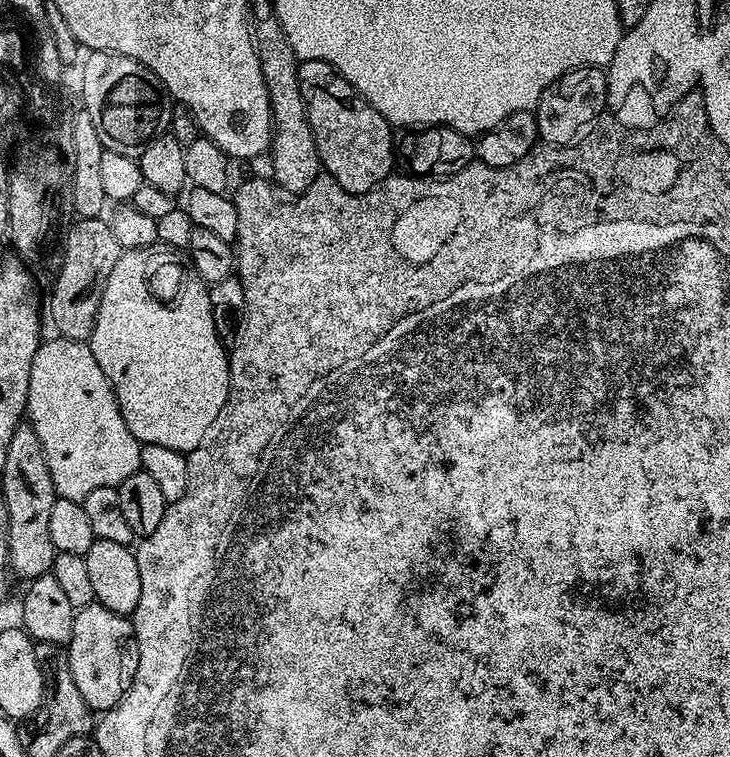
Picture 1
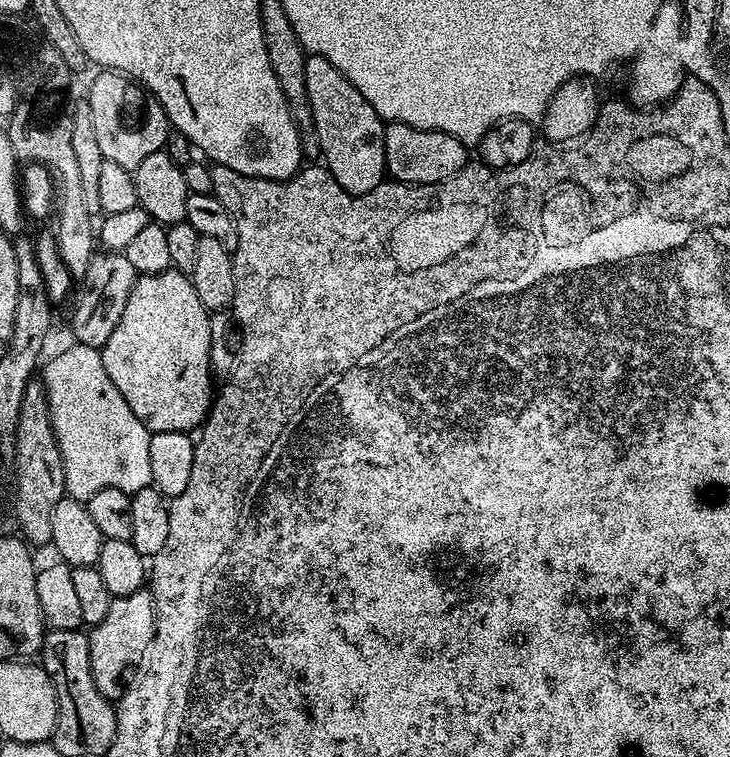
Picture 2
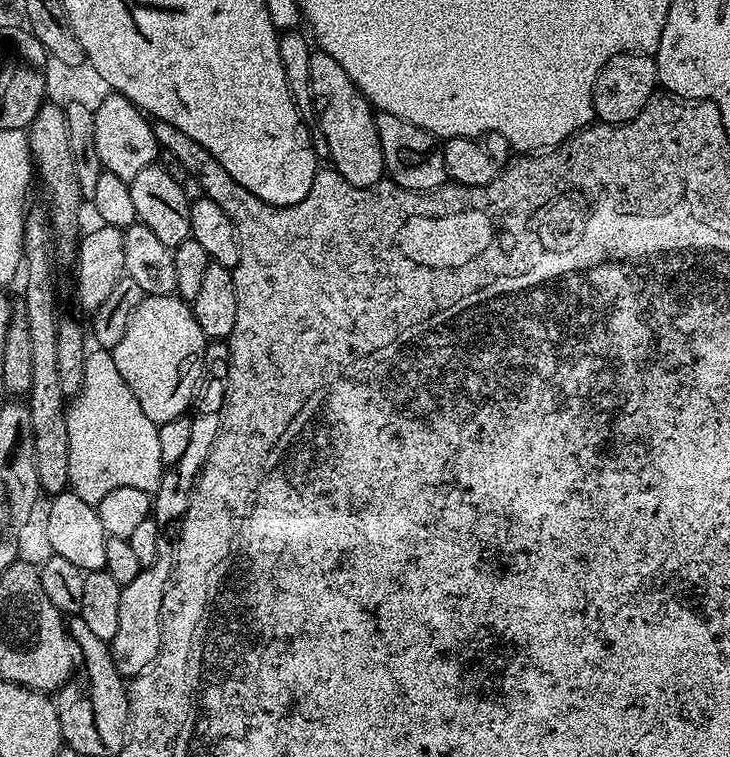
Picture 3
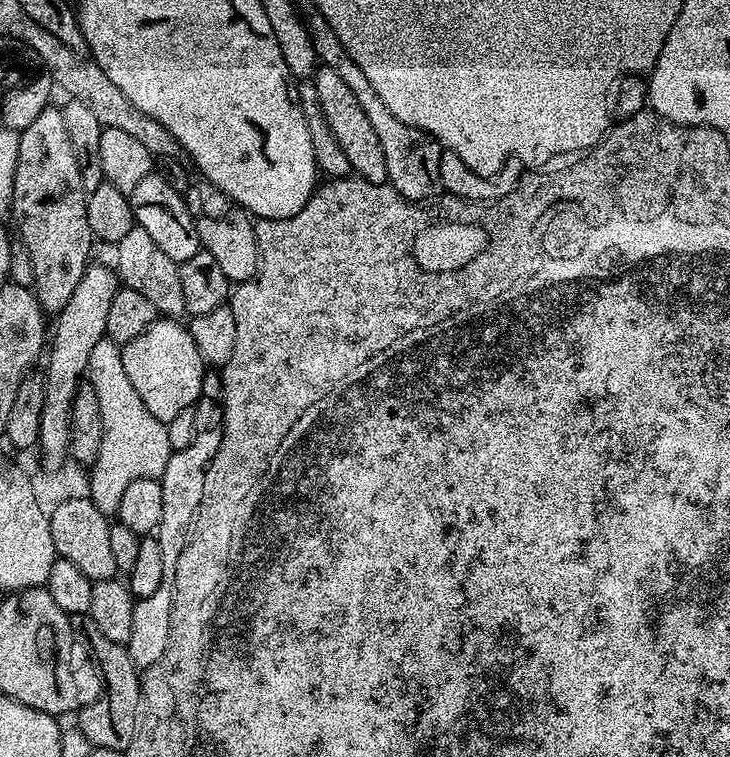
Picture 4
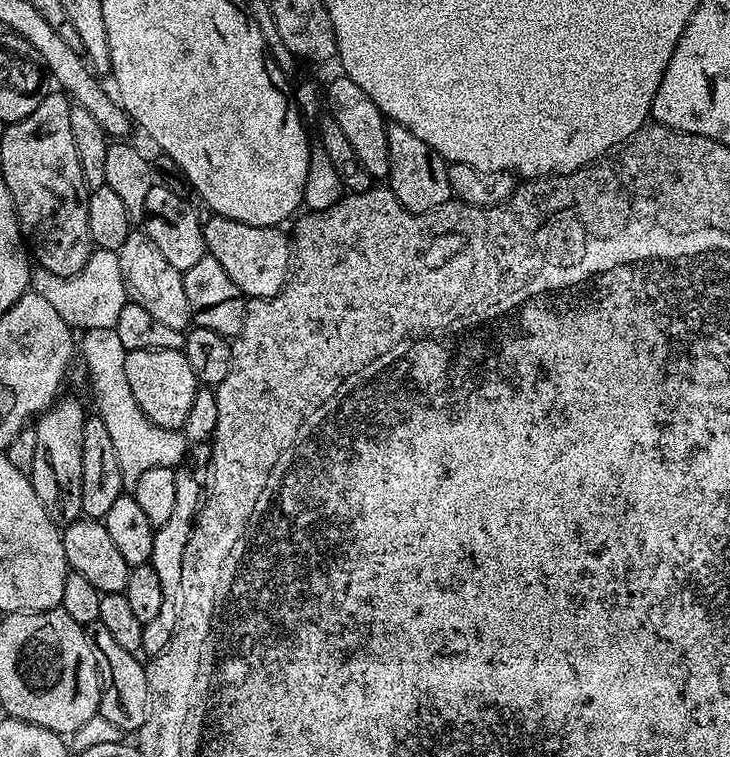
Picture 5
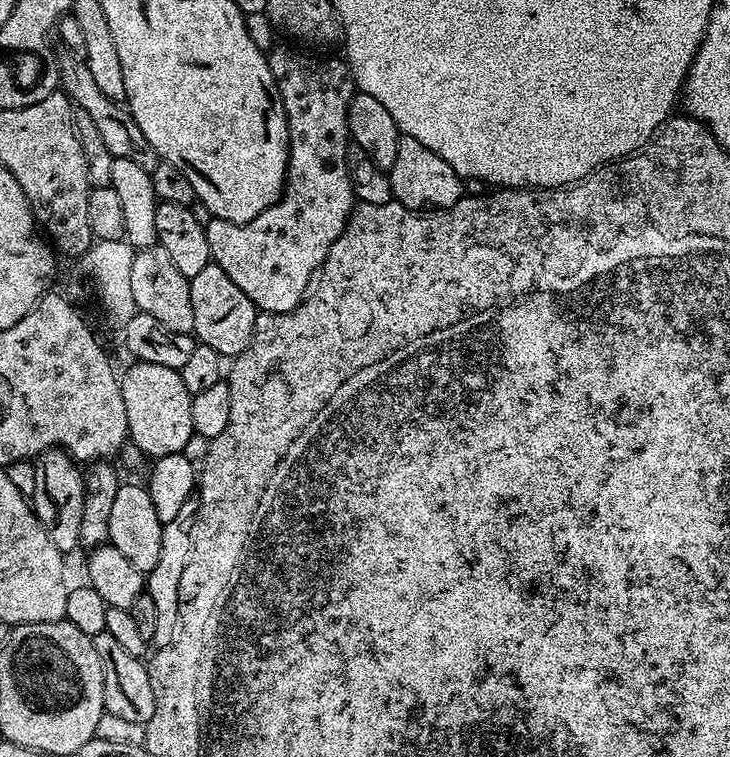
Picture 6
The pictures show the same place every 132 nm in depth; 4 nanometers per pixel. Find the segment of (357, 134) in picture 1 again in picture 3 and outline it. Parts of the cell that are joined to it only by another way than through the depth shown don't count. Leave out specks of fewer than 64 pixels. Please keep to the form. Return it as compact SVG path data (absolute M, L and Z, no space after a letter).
M313 51L310 58L310 90L315 115L320 115L318 129L326 136L327 159L331 167L350 186L369 188L385 179L382 142L378 138L376 112L366 97L354 86L350 74L330 58L330 54Z

